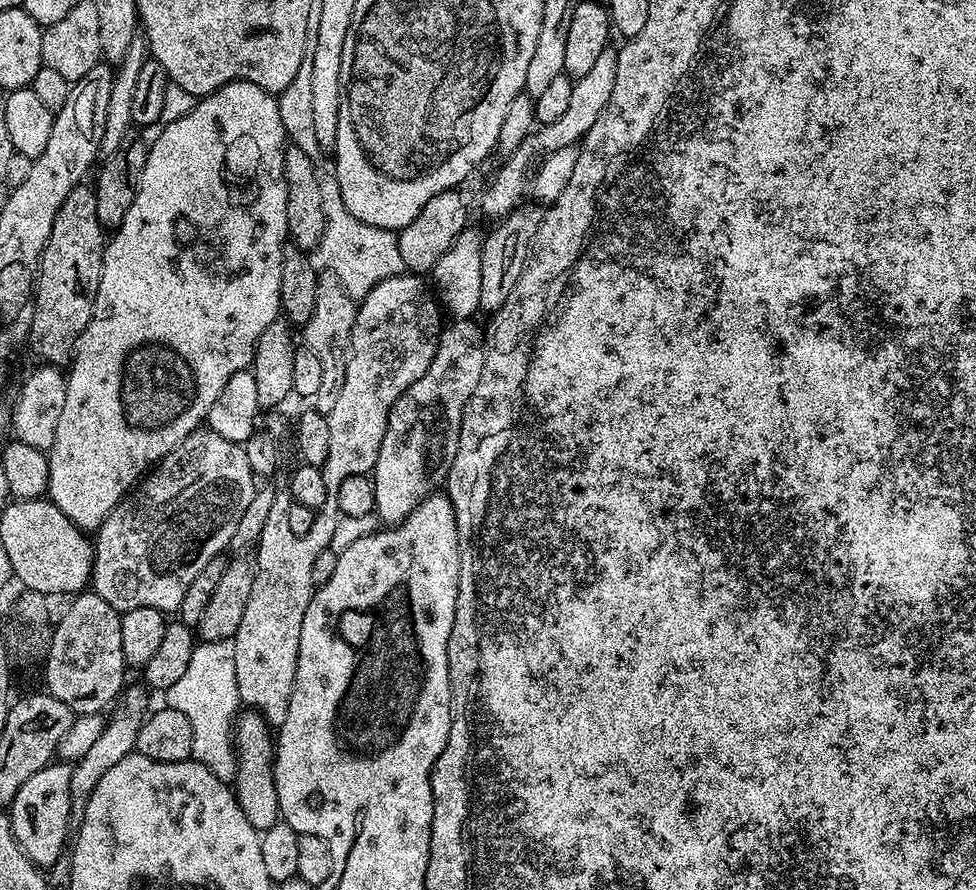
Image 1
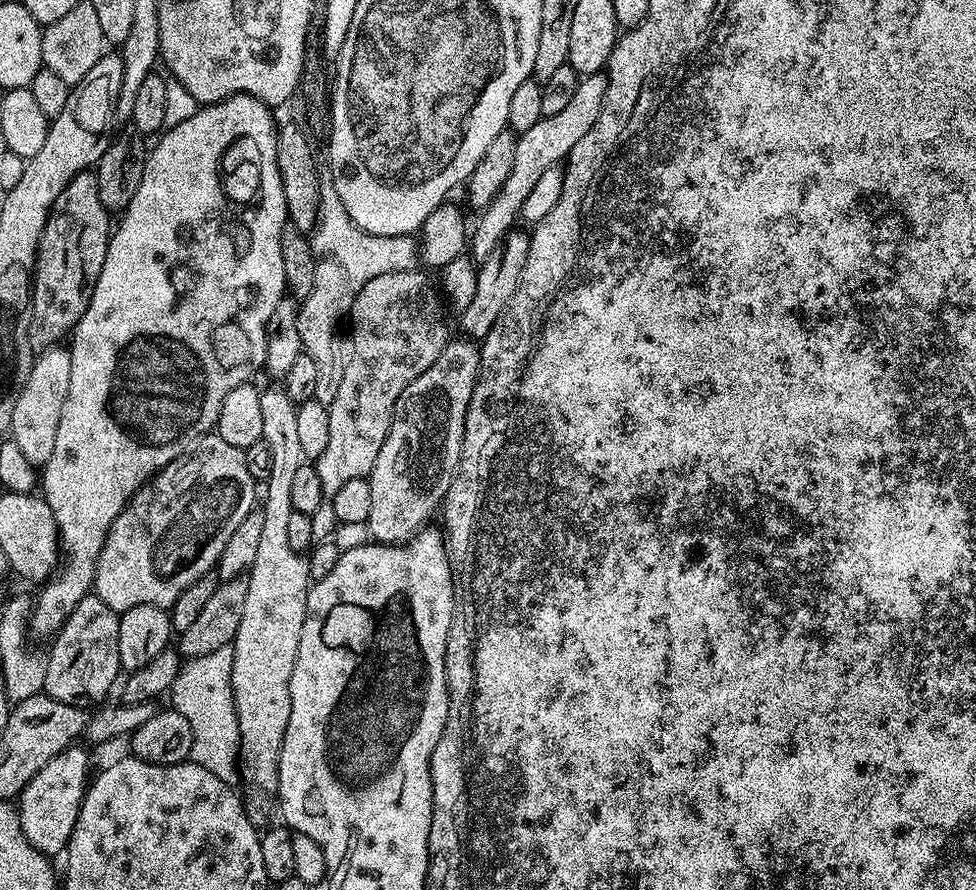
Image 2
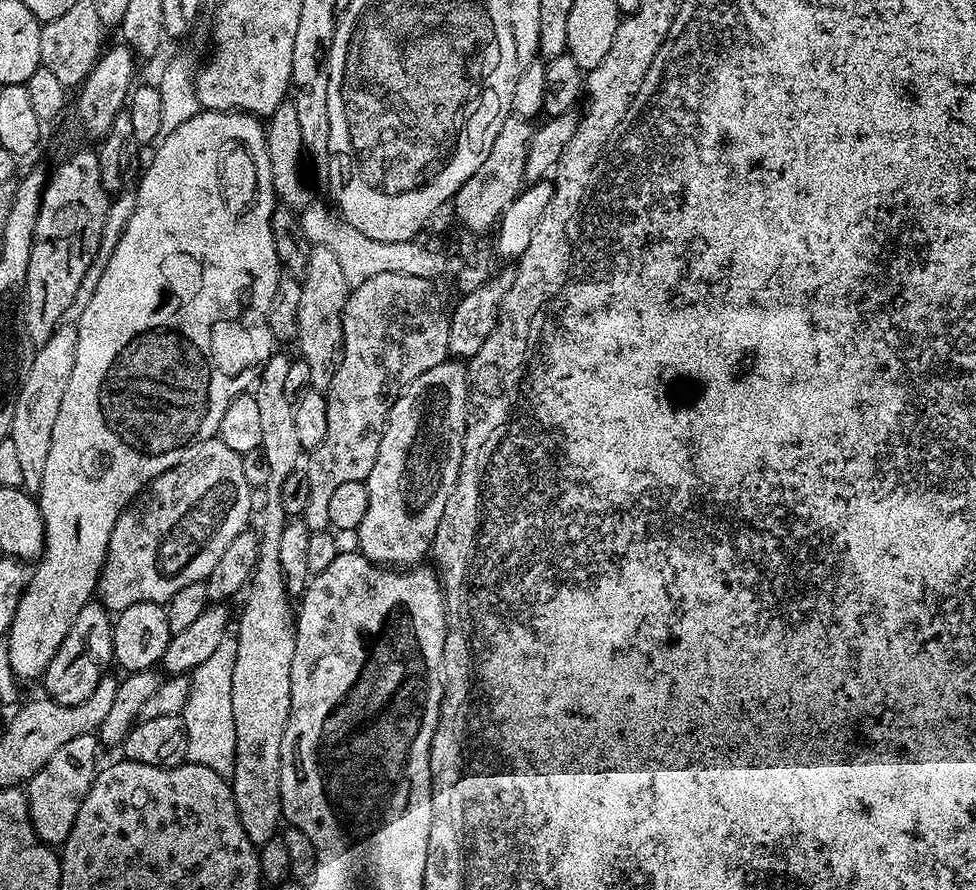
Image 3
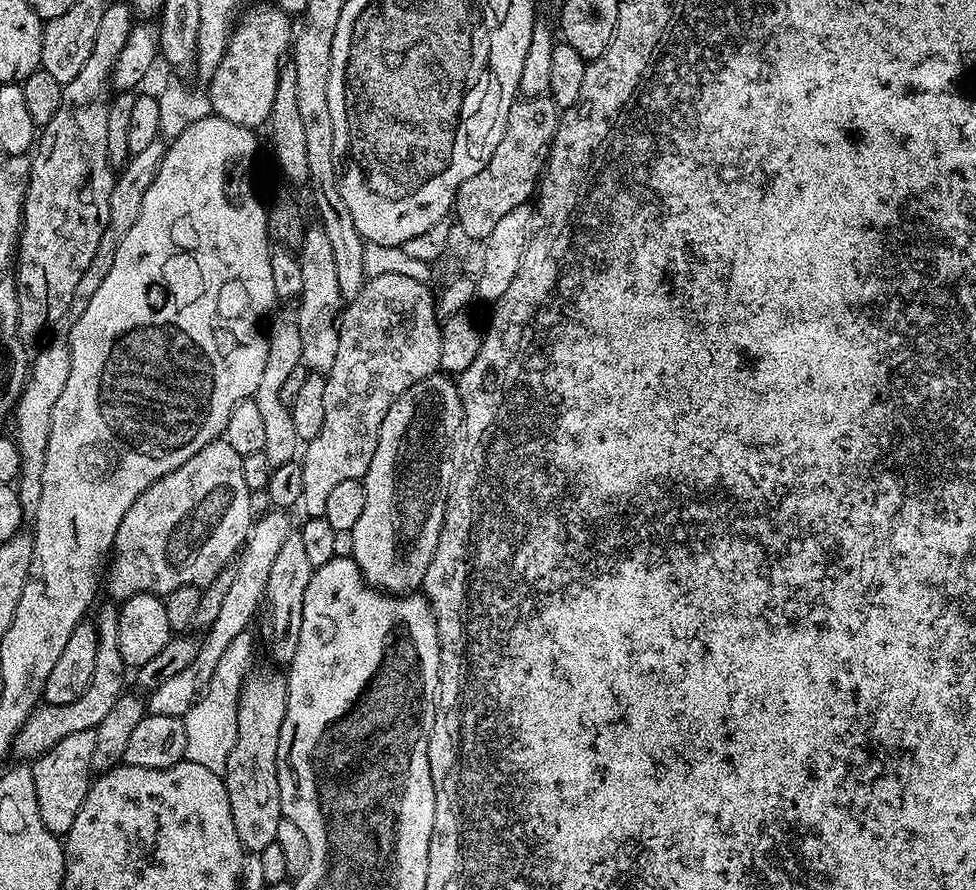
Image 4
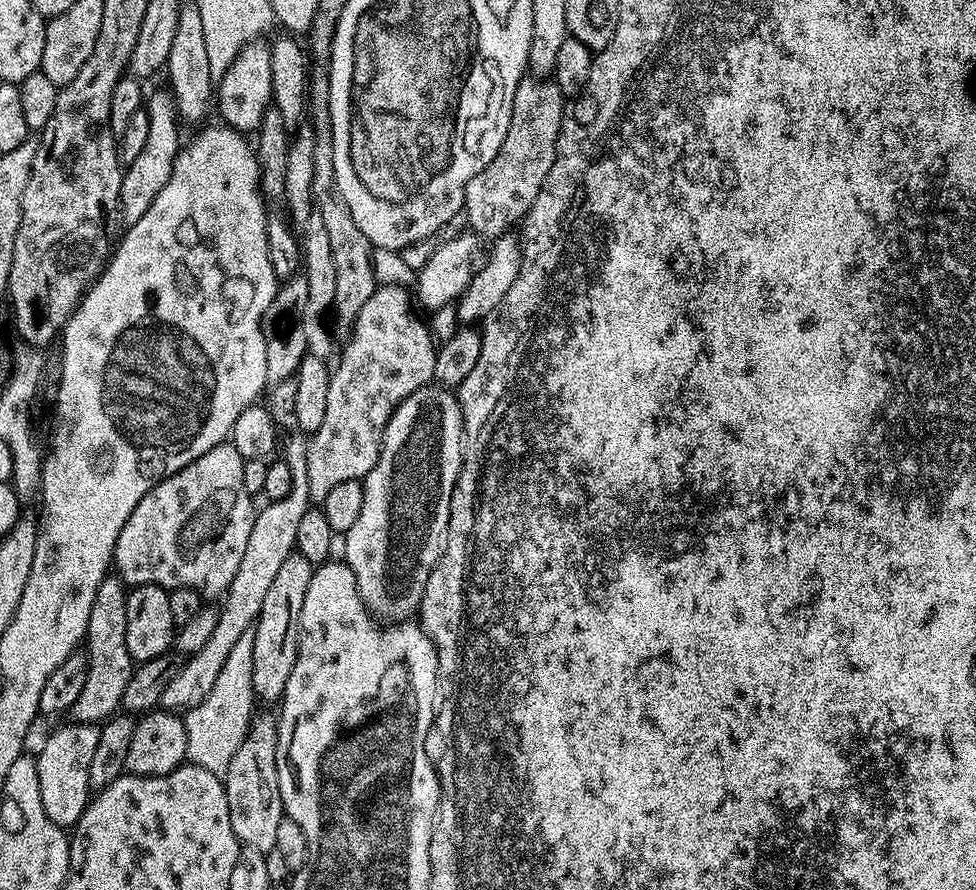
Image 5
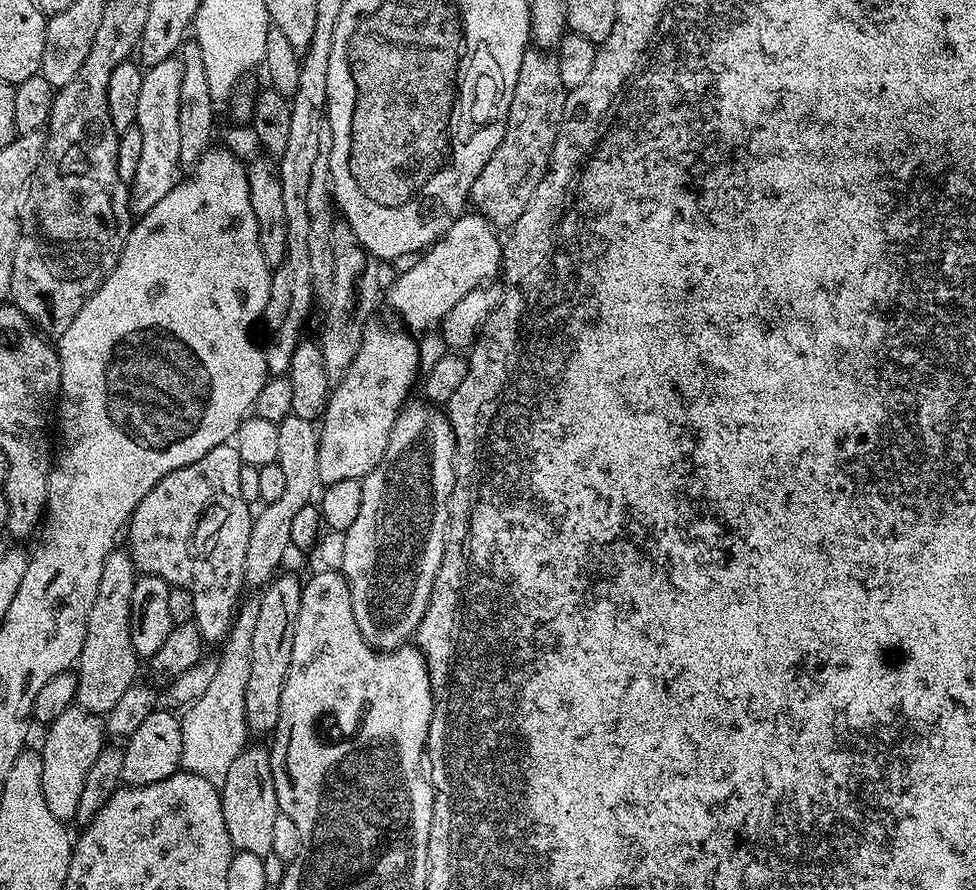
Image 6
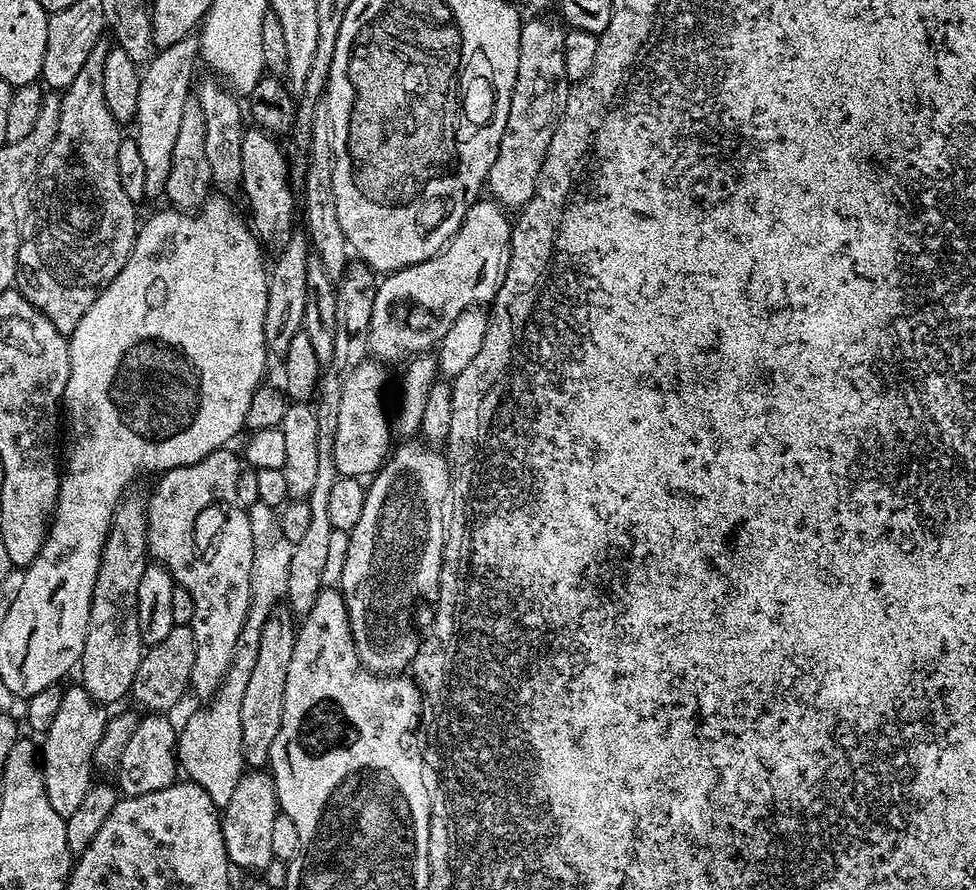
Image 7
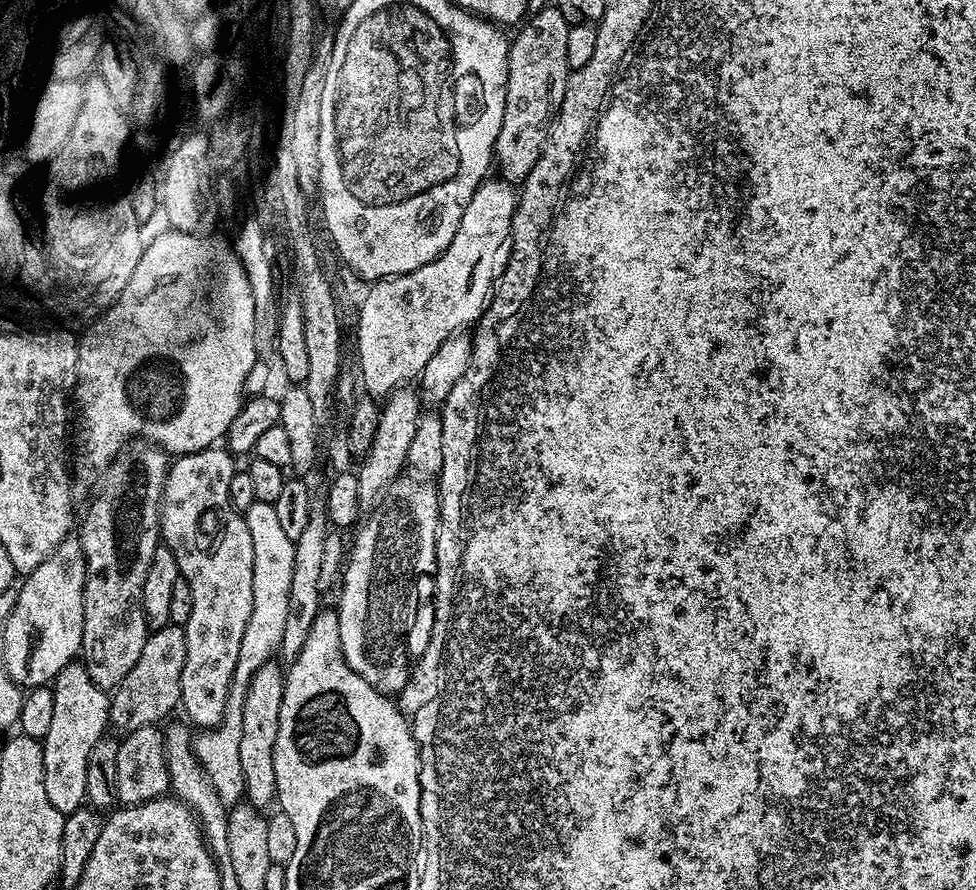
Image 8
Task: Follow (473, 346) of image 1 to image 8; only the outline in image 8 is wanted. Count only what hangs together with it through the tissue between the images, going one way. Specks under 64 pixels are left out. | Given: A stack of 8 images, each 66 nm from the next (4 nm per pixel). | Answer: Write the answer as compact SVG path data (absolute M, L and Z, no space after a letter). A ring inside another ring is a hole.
M412 474L401 475L399 480L395 480L385 492L380 504L370 513L367 513L366 519L359 525L360 533L356 536L356 542L351 543L350 553L347 555L346 563L342 568L342 581L344 585L340 588L340 605L335 609L338 614L338 634L340 635L340 645L342 646L342 654L346 658L346 662L350 666L350 670L354 670L354 674L358 674L370 682L370 686L374 686L374 690L378 690L383 696L395 697L396 692L400 692L404 687L410 684L410 660L408 664L408 598L412 590L412 583L418 576L435 573L436 570L436 531L440 525L440 493L435 483L429 482L424 478L417 478Z

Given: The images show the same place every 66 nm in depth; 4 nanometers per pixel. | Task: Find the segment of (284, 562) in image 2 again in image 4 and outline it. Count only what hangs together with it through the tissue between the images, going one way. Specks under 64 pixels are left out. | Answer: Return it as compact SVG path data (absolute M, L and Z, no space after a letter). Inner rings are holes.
M291 315L280 316L272 324L272 329L267 329L266 339L268 349L266 350L266 366L262 369L262 378L258 382L258 390L254 397L264 429L266 430L266 446L263 452L266 458L275 466L277 464L286 464L293 459L292 456L298 447L298 441L294 434L294 422L289 405L283 404L280 400L280 391L282 382L292 371L294 366L302 363L300 355L302 354L302 342L298 334L298 326ZM249 671L238 698L238 738L223 772L226 794L230 798L230 814L234 814L234 830L249 853L259 854L266 846L276 843L280 814L280 791L278 790L278 738L282 734L282 722L286 718L288 677L280 672Z

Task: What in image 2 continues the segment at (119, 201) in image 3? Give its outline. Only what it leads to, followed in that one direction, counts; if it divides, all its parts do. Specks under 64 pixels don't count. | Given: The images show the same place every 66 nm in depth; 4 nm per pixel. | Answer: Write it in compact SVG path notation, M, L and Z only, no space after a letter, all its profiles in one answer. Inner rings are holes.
M48 346L44 352L35 357L32 369L26 378L26 386L18 394L18 402L14 402L14 414L10 418L10 438L22 455L37 466L50 462L50 454L54 454L54 437L58 435L58 422L62 419L62 406L66 406L66 394L70 394L70 354L64 346Z

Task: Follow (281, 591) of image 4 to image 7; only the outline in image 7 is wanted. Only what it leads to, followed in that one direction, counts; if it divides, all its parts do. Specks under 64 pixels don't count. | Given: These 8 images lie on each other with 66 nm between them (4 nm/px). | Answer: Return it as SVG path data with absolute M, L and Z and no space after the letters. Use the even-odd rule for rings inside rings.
M284 608L273 612L263 624L257 661L242 697L242 754L249 769L260 770L268 764L274 738L278 738L278 730L282 727L282 703L285 701L286 677L295 641L291 613Z

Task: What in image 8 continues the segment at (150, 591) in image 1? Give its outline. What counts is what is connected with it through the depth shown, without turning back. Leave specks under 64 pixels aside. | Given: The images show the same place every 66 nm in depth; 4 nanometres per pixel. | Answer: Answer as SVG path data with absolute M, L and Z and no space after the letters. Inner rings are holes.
M224 446L177 456L171 461L160 503L163 547L174 554L180 578L190 586L190 594L194 594L194 622L184 628L186 662L182 667L179 707L200 730L217 728L222 722L234 666L238 666L242 634L246 634L246 622L250 622L250 610L254 606L254 542L250 542L250 530L246 530L243 515L230 502L230 478L234 478L237 470L237 461Z

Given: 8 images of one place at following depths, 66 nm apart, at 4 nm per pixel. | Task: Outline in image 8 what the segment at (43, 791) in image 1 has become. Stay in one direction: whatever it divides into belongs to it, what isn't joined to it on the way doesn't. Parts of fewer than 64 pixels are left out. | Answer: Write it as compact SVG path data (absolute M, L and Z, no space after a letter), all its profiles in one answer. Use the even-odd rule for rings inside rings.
M80 662L64 667L56 676L51 690L54 694L54 715L50 722L50 731L42 741L42 766L50 806L54 806L54 810L58 810L65 817L74 810L85 807L86 766L90 750L94 750L94 742L102 739L109 727L110 696L105 689L94 683Z

